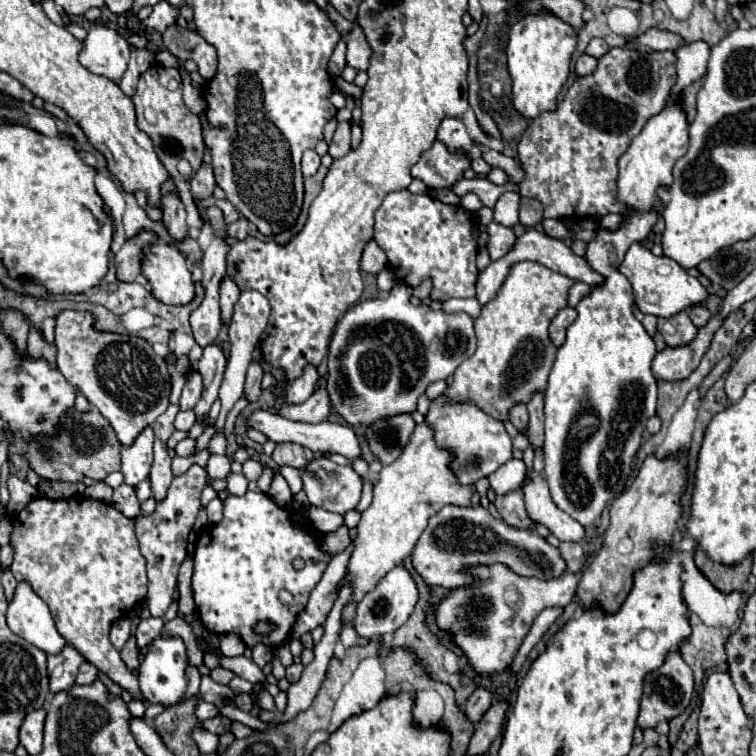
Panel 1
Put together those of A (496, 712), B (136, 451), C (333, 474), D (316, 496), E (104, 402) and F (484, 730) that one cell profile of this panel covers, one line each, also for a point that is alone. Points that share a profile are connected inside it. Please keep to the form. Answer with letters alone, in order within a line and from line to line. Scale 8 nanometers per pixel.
A F
B
C D
E

